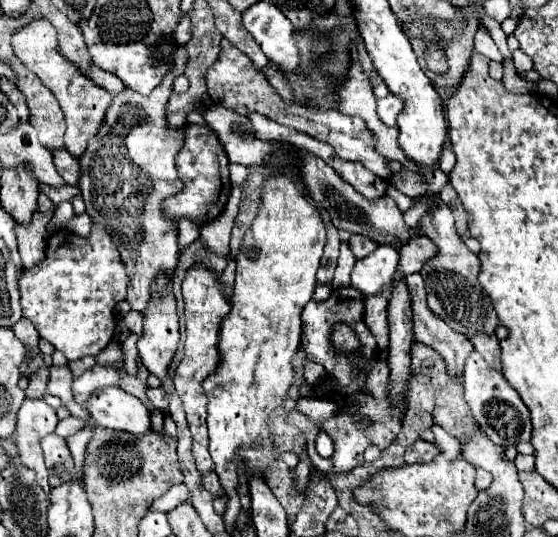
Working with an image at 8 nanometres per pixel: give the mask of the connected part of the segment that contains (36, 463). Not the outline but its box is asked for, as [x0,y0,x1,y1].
[16,399,58,495]

